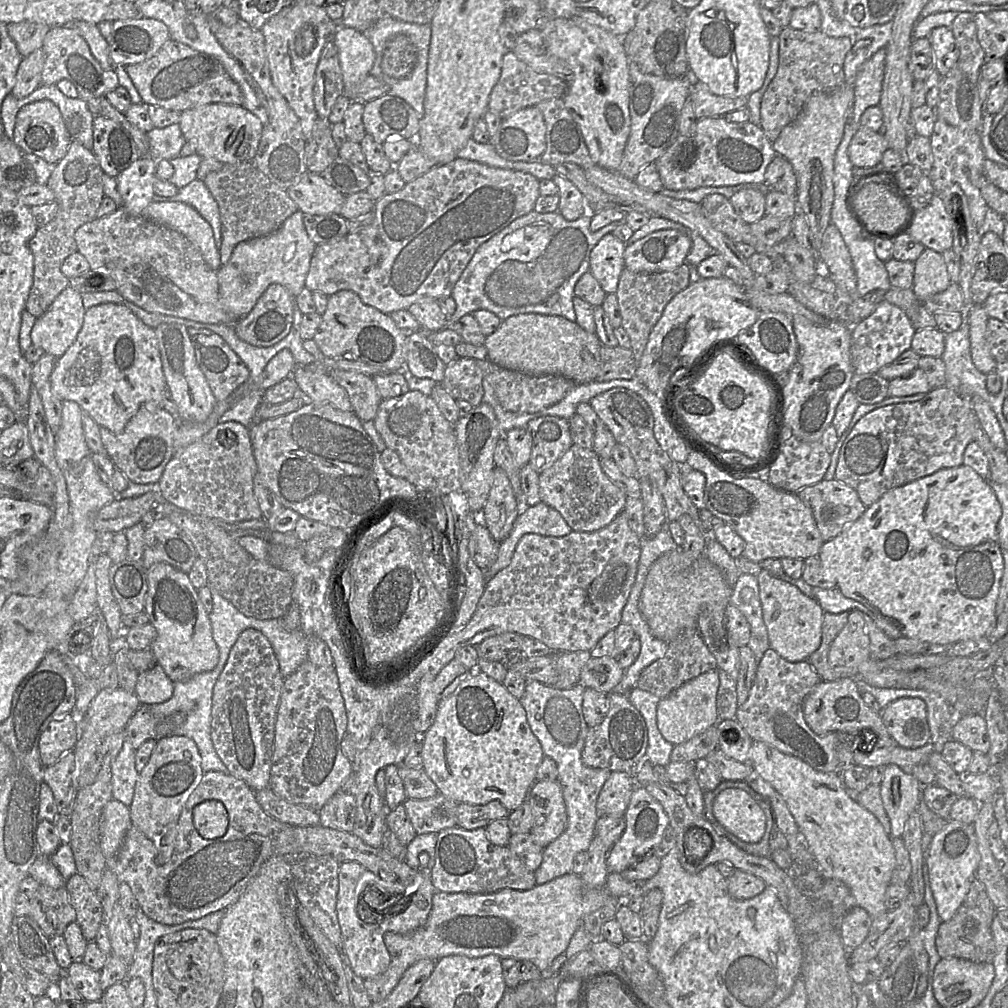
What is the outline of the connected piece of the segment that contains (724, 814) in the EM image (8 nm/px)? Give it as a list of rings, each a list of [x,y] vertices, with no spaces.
[[[725,788],[712,803],[720,834],[732,835],[747,843],[759,842],[766,828],[766,816],[752,797],[741,789]]]

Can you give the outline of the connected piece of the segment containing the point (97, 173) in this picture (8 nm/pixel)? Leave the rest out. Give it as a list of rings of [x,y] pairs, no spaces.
[[[73,140],[66,155],[56,164],[48,179],[47,187],[54,193],[58,211],[49,223],[37,229],[29,242],[33,255],[33,283],[25,309],[36,319],[69,287],[69,280],[62,274],[61,265],[67,257],[77,251],[74,239],[76,230],[96,219],[97,210],[105,197],[103,175],[93,151]]]

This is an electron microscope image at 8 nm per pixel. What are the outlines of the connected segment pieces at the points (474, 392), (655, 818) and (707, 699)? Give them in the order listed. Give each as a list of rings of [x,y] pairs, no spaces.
[[[457,357],[447,364],[444,378],[439,383],[455,400],[461,399],[473,406],[483,403],[483,372],[478,360]]]
[[[637,785],[634,789],[624,818],[625,830],[607,856],[609,872],[621,873],[632,865],[653,856],[655,847],[661,842],[669,826],[669,818],[661,804],[641,785]]]
[[[710,670],[685,682],[657,705],[656,721],[661,735],[671,744],[678,745],[715,726],[719,719],[716,697],[719,688],[718,670]]]

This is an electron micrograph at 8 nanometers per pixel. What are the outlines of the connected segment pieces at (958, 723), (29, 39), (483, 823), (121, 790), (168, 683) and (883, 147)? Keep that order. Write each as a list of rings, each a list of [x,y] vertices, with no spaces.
[[[981,715],[955,717],[951,737],[972,751],[987,754],[990,749],[987,724]]]
[[[30,21],[7,24],[8,34],[23,58],[42,47],[50,28],[45,24]]]
[[[499,801],[485,805],[460,803],[456,811],[456,826],[465,830],[485,828],[492,821],[507,818],[508,815],[509,811]]]
[[[125,740],[121,750],[111,764],[112,797],[129,807],[133,801],[134,789],[139,776],[135,767],[136,749]]]
[[[158,664],[140,674],[134,691],[142,705],[162,704],[173,692],[174,682]]]
[[[861,127],[849,144],[848,157],[855,167],[871,168],[881,162],[887,149],[887,140],[880,132]]]

